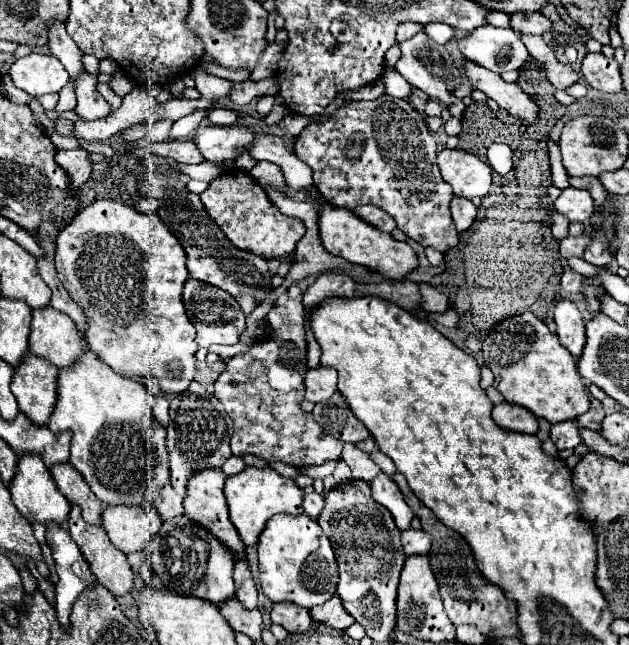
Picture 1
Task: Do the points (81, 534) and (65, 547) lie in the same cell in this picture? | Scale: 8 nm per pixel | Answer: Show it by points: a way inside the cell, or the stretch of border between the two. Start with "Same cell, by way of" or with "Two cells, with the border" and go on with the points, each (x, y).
Two cells, with the border (67, 526), (72, 541), (80, 548), (84, 559), (88, 562), (90, 571), (94, 574), (98, 583)

